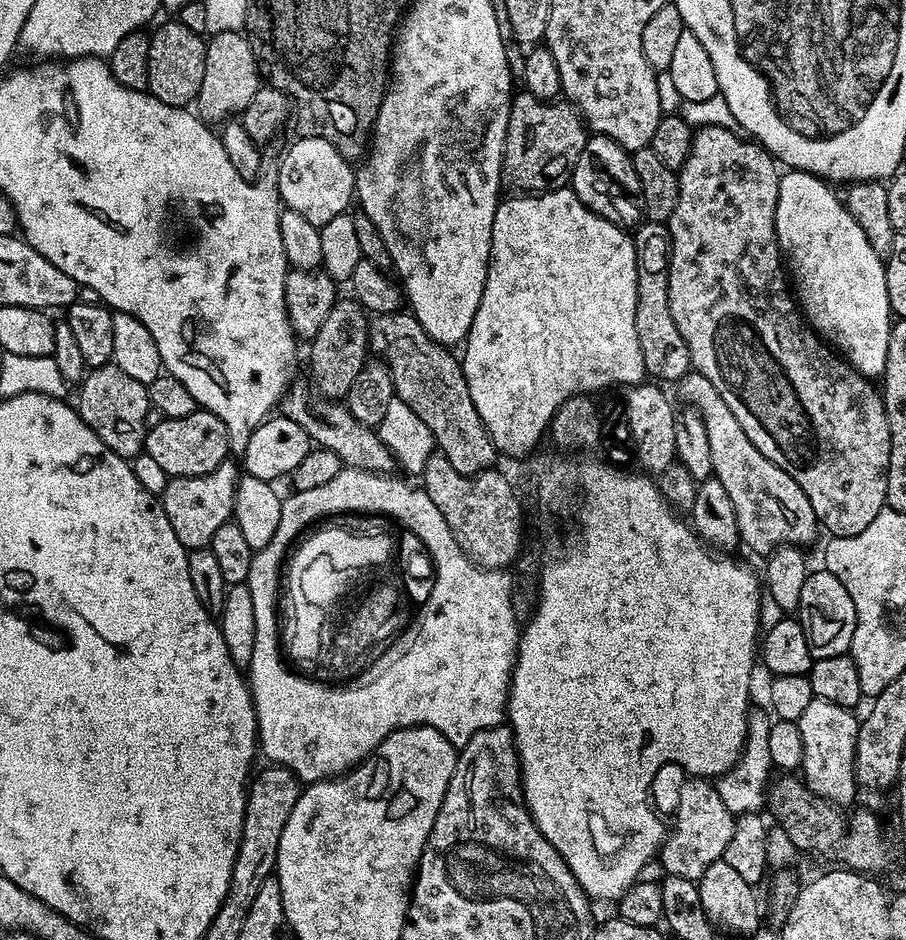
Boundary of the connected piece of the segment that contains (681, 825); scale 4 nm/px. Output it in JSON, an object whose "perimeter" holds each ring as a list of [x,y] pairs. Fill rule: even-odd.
{"perimeter":[[[688,778],[688,781],[681,786],[680,797],[676,800],[676,821],[670,824],[670,831],[665,835],[663,844],[660,845],[658,864],[660,860],[661,866],[665,868],[663,871],[667,875],[700,881],[706,868],[723,857],[726,842],[730,842],[730,834],[734,834],[735,825],[734,816],[726,808],[713,785],[704,778]]]}

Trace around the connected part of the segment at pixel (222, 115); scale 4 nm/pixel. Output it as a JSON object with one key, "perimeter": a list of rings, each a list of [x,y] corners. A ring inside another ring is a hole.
{"perimeter":[[[220,30],[212,35],[206,40],[206,70],[202,70],[202,86],[196,95],[194,108],[205,124],[216,126],[216,123],[219,125],[239,117],[244,108],[250,106],[250,98],[254,98],[262,87],[262,77],[256,51],[243,31]]]}

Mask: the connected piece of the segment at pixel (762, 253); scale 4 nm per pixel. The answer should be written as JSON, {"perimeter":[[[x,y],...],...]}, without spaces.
{"perimeter":[[[706,125],[695,129],[689,156],[679,169],[680,185],[678,186],[678,206],[674,206],[674,214],[667,220],[670,255],[668,258],[668,289],[670,290],[670,314],[674,314],[674,326],[678,326],[678,334],[688,347],[692,359],[692,368],[710,378],[712,385],[722,394],[726,406],[730,406],[730,414],[738,418],[738,426],[750,438],[750,442],[770,462],[774,462],[798,486],[802,486],[802,494],[810,498],[810,506],[814,506],[819,527],[832,536],[853,536],[862,534],[874,518],[886,507],[888,495],[888,463],[890,462],[890,426],[884,409],[884,397],[869,377],[856,371],[843,356],[837,354],[825,341],[821,340],[808,327],[795,299],[790,291],[790,280],[782,267],[782,253],[776,241],[774,212],[778,206],[778,186],[780,185],[781,169],[765,148],[751,139],[745,138],[739,131],[723,128],[718,125]]]}

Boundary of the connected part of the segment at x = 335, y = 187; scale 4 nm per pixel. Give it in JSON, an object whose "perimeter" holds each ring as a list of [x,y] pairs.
{"perimeter":[[[300,136],[289,146],[288,153],[284,157],[282,155],[279,157],[274,187],[287,211],[302,214],[306,222],[314,222],[317,226],[322,226],[330,222],[330,218],[338,218],[349,211],[348,203],[353,203],[356,191],[356,172],[353,165],[345,160],[342,154],[338,154],[338,150],[334,150],[330,142],[313,136]]]}

